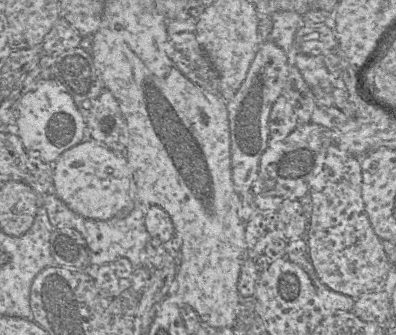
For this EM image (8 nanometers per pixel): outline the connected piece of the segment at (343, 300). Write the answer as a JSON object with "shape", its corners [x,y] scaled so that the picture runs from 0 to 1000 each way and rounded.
{"shape":[[[780,767],[768,785],[768,809],[780,821],[795,854],[801,884],[808,893],[808,931],[818,949],[848,934],[889,928],[896,893],[823,857],[801,827]]]}

